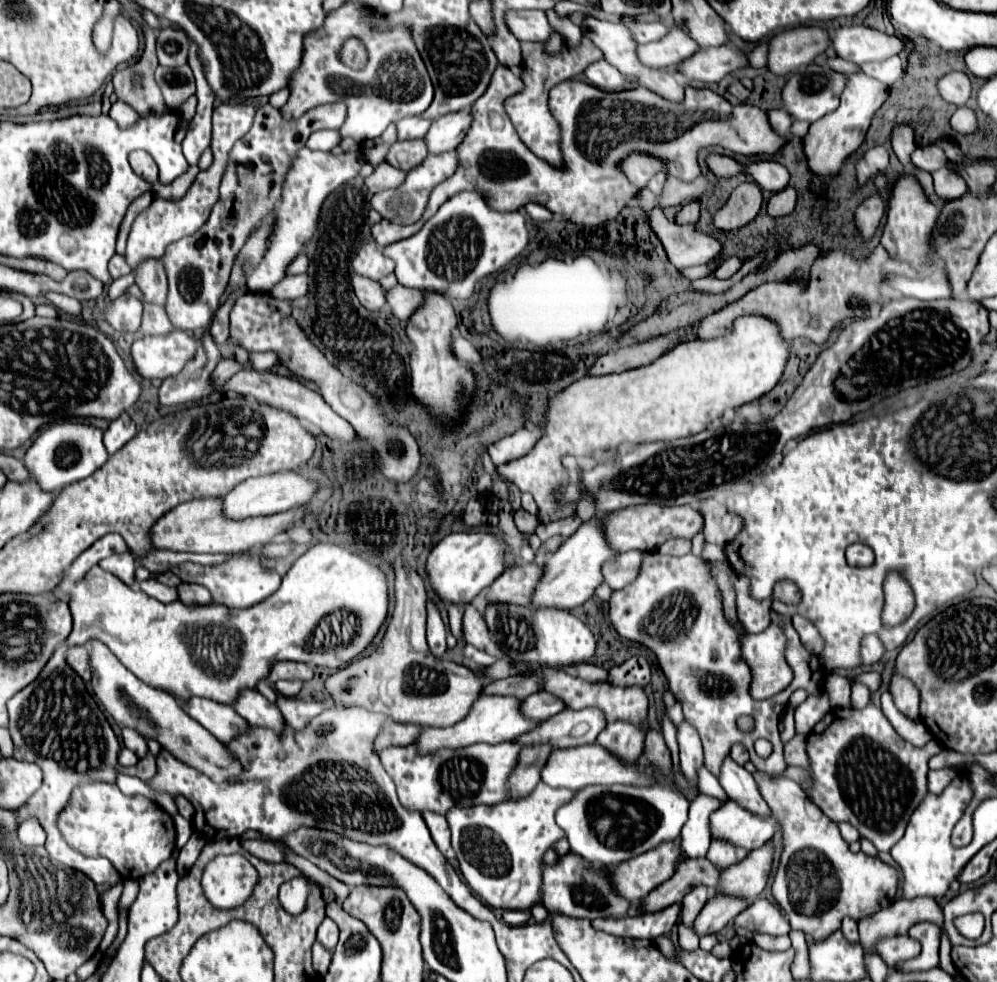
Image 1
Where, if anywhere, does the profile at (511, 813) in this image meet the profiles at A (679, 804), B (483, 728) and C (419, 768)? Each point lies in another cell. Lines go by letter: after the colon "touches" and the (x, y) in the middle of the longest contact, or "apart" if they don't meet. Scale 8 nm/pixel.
A: touches (555, 815)
B: apart
C: touches (478, 804)

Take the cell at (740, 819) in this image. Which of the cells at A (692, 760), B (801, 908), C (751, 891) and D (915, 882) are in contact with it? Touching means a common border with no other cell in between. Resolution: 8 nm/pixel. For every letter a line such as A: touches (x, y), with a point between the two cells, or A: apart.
A: apart
B: touches (778, 819)
C: touches (759, 847)
D: apart

